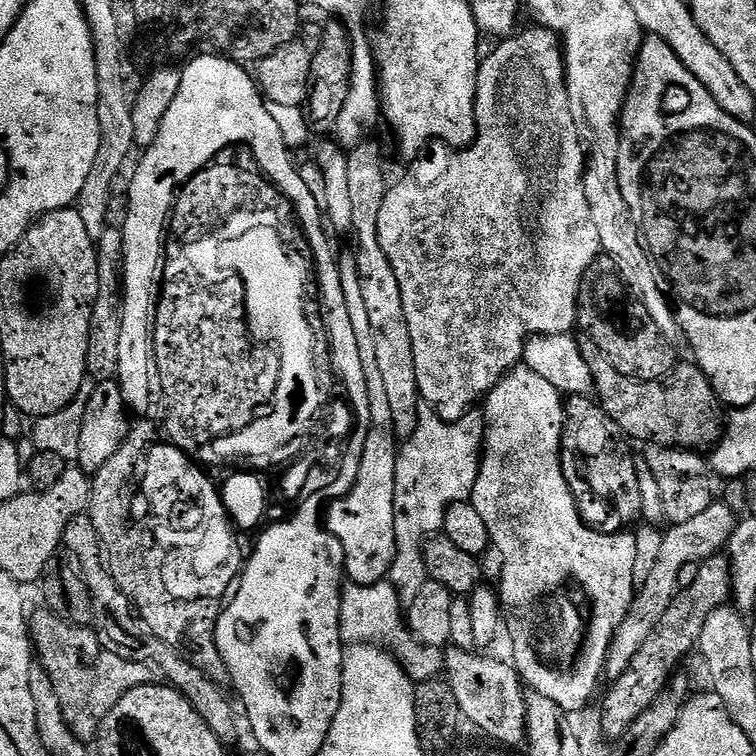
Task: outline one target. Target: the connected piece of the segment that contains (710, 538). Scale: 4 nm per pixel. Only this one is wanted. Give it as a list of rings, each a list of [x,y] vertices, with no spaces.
[[[713,502],[710,506],[706,506],[706,510],[702,510],[702,514],[689,518],[681,524],[673,524],[667,529],[669,532],[665,534],[664,541],[656,552],[656,561],[645,576],[643,573],[636,595],[632,598],[632,605],[626,616],[622,618],[608,647],[604,676],[609,681],[622,678],[622,674],[626,674],[630,662],[634,660],[634,654],[641,649],[642,642],[649,637],[654,626],[662,620],[662,614],[666,614],[666,606],[670,606],[670,602],[682,584],[682,580],[679,580],[676,575],[687,564],[699,566],[704,560],[723,553],[728,547],[730,534],[736,528],[737,519],[737,513],[727,502]]]

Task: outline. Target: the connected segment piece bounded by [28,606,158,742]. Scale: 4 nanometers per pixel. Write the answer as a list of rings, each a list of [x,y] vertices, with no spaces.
[[[40,606],[36,613],[28,616],[28,635],[32,638],[34,656],[39,667],[46,670],[50,682],[54,684],[54,694],[58,696],[62,718],[79,740],[95,741],[106,714],[110,714],[110,710],[127,692],[137,686],[157,683],[158,673],[153,665],[139,664],[136,660],[118,658],[118,654],[110,654],[110,650],[106,650],[102,642],[98,642],[96,633],[91,627],[73,624],[71,620],[56,615],[47,606]]]

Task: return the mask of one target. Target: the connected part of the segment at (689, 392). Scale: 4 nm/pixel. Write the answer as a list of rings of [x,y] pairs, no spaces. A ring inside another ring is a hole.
[[[587,338],[580,340],[580,349],[582,358],[590,368],[595,399],[600,408],[606,410],[610,418],[614,418],[614,422],[623,430],[625,437],[633,441],[634,439],[645,440],[643,443],[648,446],[660,444],[664,448],[689,450],[711,450],[720,443],[726,427],[726,412],[715,390],[710,386],[706,374],[695,362],[677,363],[670,375],[664,377],[662,386],[649,386],[638,380],[627,380],[625,376],[618,374],[618,370],[614,370],[614,366],[610,366],[608,359],[600,353],[598,346],[594,346],[594,342],[590,342]]]

